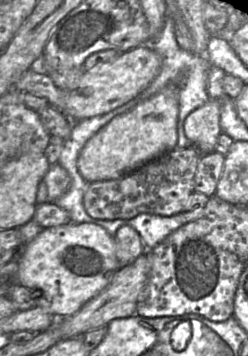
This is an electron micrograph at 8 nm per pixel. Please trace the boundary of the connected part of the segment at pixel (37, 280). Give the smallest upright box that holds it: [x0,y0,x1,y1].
[17,223,120,318]

